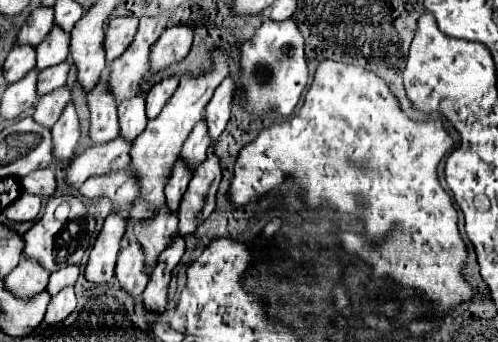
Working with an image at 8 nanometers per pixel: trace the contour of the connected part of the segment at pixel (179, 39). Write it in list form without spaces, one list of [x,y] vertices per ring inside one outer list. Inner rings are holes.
[[[179,22],[175,26],[169,26],[161,34],[159,42],[153,46],[153,54],[151,54],[153,70],[143,80],[149,82],[151,76],[155,72],[159,72],[161,68],[167,68],[173,62],[183,60],[191,50],[191,44],[195,38],[195,28],[197,28],[195,22]]]

